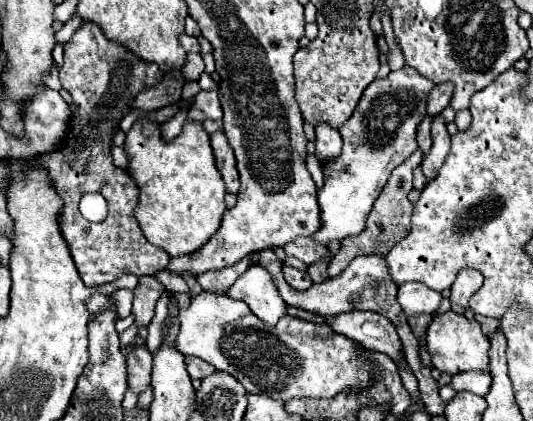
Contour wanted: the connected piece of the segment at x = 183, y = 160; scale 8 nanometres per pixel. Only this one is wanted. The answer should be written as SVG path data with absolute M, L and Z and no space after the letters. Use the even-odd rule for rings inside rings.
M138 120L126 134L124 150L132 160L128 170L140 188L136 220L138 220L144 236L150 240L150 244L166 250L172 258L200 250L200 246L204 246L210 240L210 236L216 234L216 230L220 228L220 222L222 222L222 214L226 212L226 202L224 202L226 186L224 186L224 180L214 164L210 138L204 132L202 124L186 122L180 136L176 136L170 142L162 142L156 122Z

